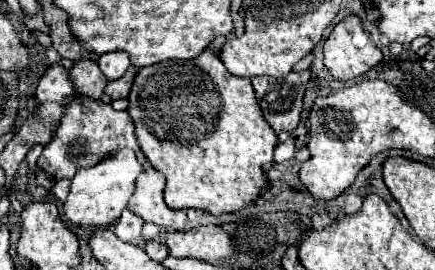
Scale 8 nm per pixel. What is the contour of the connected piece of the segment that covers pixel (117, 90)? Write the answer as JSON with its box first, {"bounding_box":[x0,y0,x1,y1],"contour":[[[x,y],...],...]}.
{"bounding_box":[105,67,137,99],"contour":[[[129,67],[127,73],[115,81],[109,81],[105,85],[105,95],[109,95],[111,99],[121,99],[121,97],[127,97],[129,95],[129,89],[131,89],[131,83],[133,83],[133,77],[137,73],[137,67]]]}

